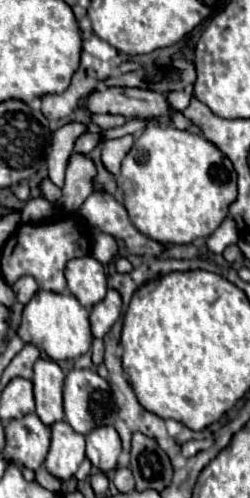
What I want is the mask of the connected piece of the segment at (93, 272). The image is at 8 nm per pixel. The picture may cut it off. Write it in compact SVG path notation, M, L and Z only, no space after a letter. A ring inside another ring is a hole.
M92 256L70 260L66 264L66 280L68 280L68 290L86 308L92 308L94 304L98 304L108 290L104 266Z

